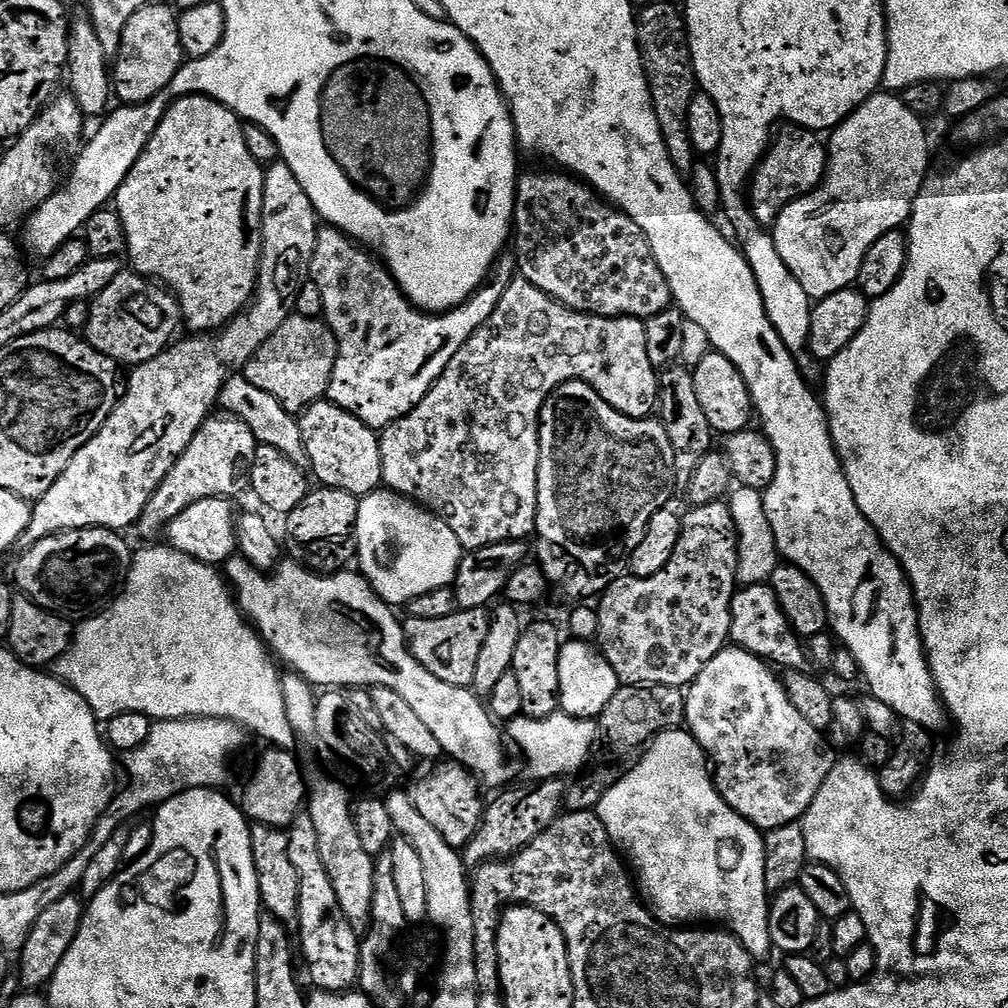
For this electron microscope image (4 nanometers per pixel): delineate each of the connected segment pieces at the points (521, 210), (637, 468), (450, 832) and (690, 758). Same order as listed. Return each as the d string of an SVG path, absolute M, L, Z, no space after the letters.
M560 170L551 171L528 172L525 176L523 173L516 185L514 255L519 275L552 300L587 316L633 316L646 322L654 314L673 307L666 274L662 274L638 222L609 204L583 180Z
M581 380L559 384L544 399L539 433L535 559L555 590L573 596L576 602L583 601L583 596L599 597L625 575L634 550L646 538L650 518L669 507L668 499L672 491L677 491L676 459L670 438L659 419L635 420L622 414Z
M440 762L429 768L432 769L410 787L414 806L418 806L418 814L422 814L434 825L434 830L446 838L451 848L463 849L474 838L480 821L484 818L485 801L480 801L480 794L471 780L473 777L469 769L452 762Z
M683 727L674 728L671 732L663 732L657 736L646 751L641 755L640 761L615 784L607 794L600 799L598 809L600 821L606 826L608 837L612 839L617 849L628 851L627 863L634 873L635 883L638 885L639 895L643 903L647 905L653 916L665 926L700 926L703 920L709 920L709 925L719 925L736 937L736 941L746 949L753 961L760 962L767 952L773 951L770 938L770 926L768 925L768 910L770 907L770 893L764 877L764 838L761 829L754 827L746 818L742 818L729 806L718 794L716 785L713 784L709 769L706 767L706 757L700 748L700 743L692 736L692 733Z

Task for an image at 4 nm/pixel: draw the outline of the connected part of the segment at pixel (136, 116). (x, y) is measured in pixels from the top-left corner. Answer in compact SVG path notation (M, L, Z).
M161 94L152 100L147 100L144 104L125 104L113 107L99 121L99 124L101 123L100 129L92 137L89 135L83 141L79 151L75 153L75 156L77 155L76 165L73 166L68 181L65 184L63 181L62 186L57 187L52 196L46 198L46 202L42 202L42 206L35 208L29 214L28 219L23 221L24 244L22 240L22 248L29 257L32 255L37 262L48 260L50 254L54 254L54 250L58 250L58 246L62 246L66 241L73 239L83 229L84 223L90 218L90 214L94 214L100 208L109 207L115 201L117 190L122 186L122 182L126 182L126 174L130 174L130 170L134 170L134 162L138 162L138 158L146 150L154 130L158 130L160 119L167 112L169 103L169 97Z

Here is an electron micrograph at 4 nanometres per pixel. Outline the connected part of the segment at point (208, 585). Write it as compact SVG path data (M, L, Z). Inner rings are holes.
M144 547L148 548L142 549L141 552L137 551L132 557L132 566L128 570L128 580L124 583L123 592L100 615L85 619L81 623L84 625L75 629L74 639L68 647L67 654L60 657L54 665L55 675L64 683L69 684L75 692L82 694L82 698L88 703L90 710L100 722L106 722L118 714L127 712L146 714L154 722L158 720L233 720L251 735L253 732L254 735L269 740L272 743L269 745L275 746L277 749L295 749L294 746L297 747L298 741L292 732L290 720L286 718L286 708L282 702L282 686L280 685L281 673L276 672L277 665L259 633L246 622L246 617L240 611L225 577L213 565L198 562L174 547Z

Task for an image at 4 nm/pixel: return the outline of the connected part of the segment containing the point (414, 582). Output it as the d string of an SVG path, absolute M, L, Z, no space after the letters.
M377 490L363 497L358 506L358 522L356 523L356 556L359 571L371 584L376 595L389 606L407 605L409 600L422 594L430 594L430 590L449 587L460 565L462 549L454 530L441 516L436 516L415 500L401 496L391 490Z

